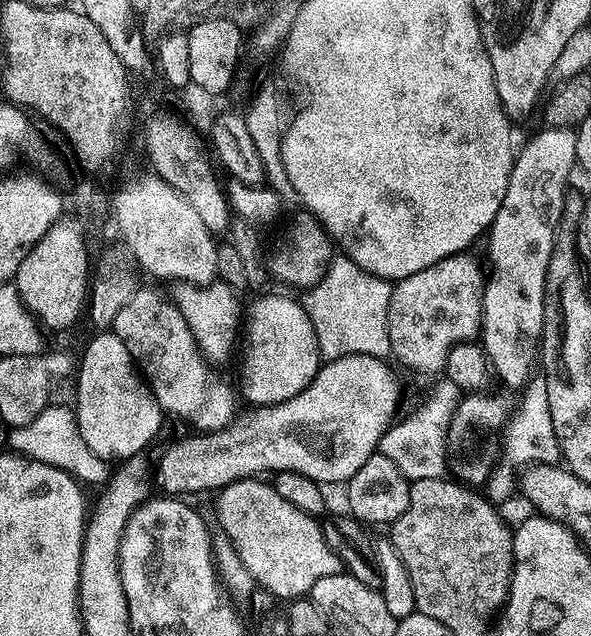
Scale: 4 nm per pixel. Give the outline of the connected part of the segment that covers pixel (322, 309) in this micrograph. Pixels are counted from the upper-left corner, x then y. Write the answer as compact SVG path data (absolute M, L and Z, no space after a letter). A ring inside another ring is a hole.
M346 256L332 257L325 276L316 286L310 287L301 301L309 320L313 320L313 332L317 332L319 353L327 362L338 358L354 358L371 356L386 359L391 352L389 344L389 300L391 299L392 283L386 278L365 272L352 258Z

